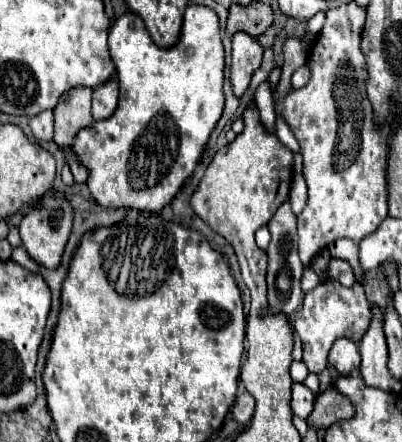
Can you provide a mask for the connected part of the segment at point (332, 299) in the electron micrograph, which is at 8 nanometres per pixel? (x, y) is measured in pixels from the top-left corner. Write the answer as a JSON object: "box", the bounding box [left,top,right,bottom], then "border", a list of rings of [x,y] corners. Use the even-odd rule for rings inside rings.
{"box":[293,280,371,374],"border":[[[323,280],[315,290],[307,292],[301,310],[297,310],[293,318],[293,328],[303,342],[303,362],[309,368],[309,372],[319,374],[321,370],[327,368],[327,354],[337,338],[349,338],[351,342],[359,344],[369,324],[371,324],[369,302],[359,282],[347,288],[337,284],[335,280]]]}

